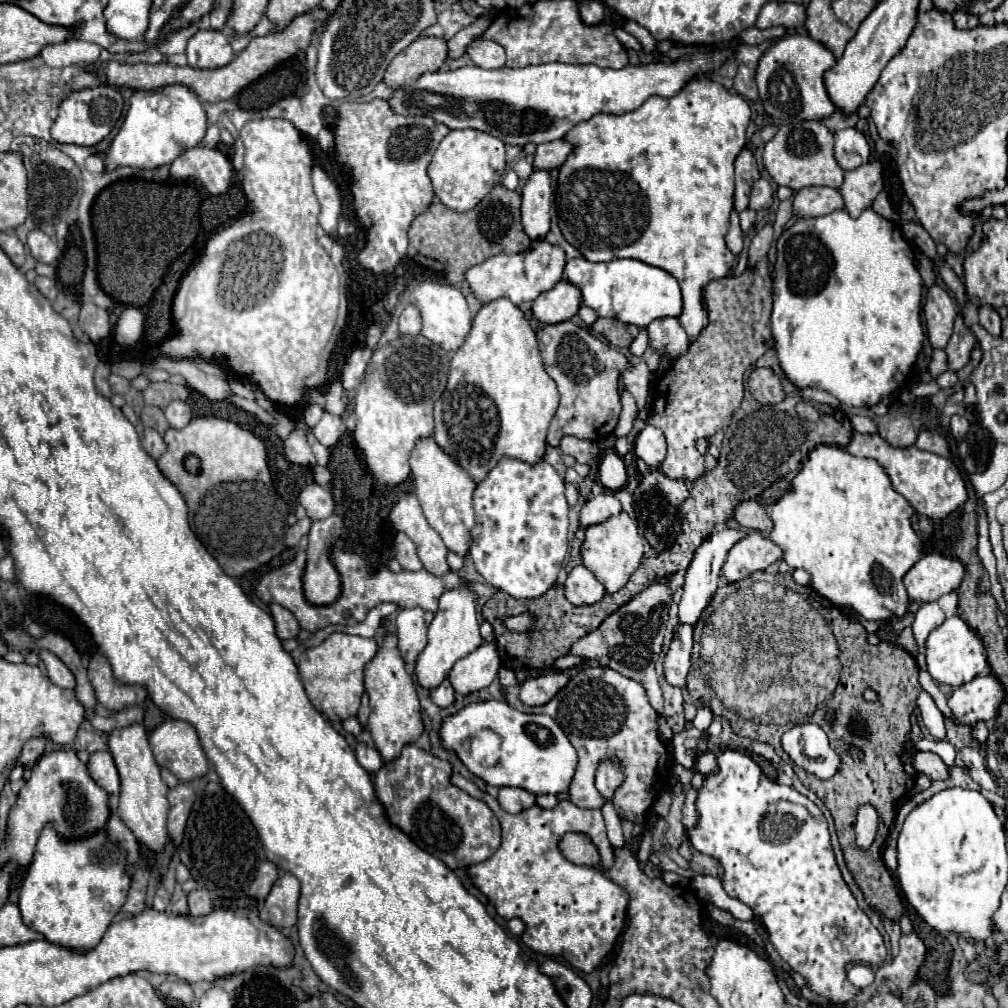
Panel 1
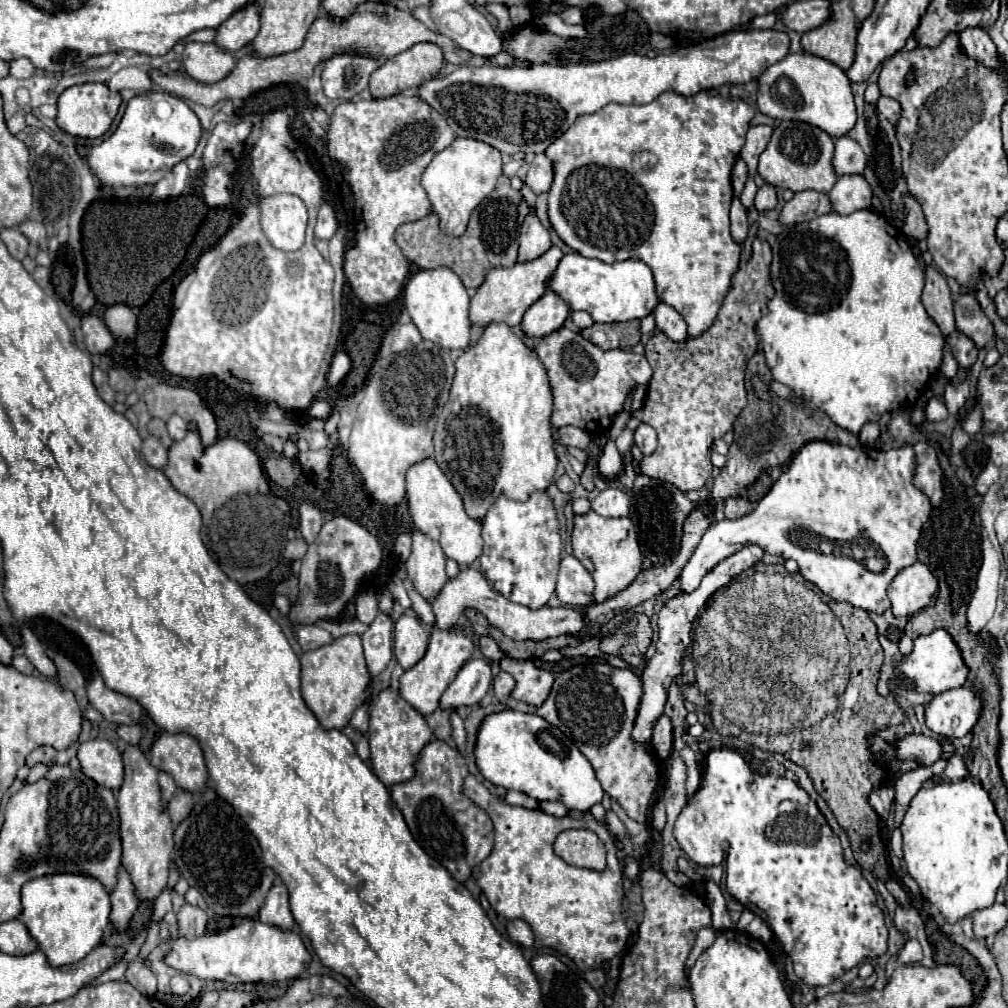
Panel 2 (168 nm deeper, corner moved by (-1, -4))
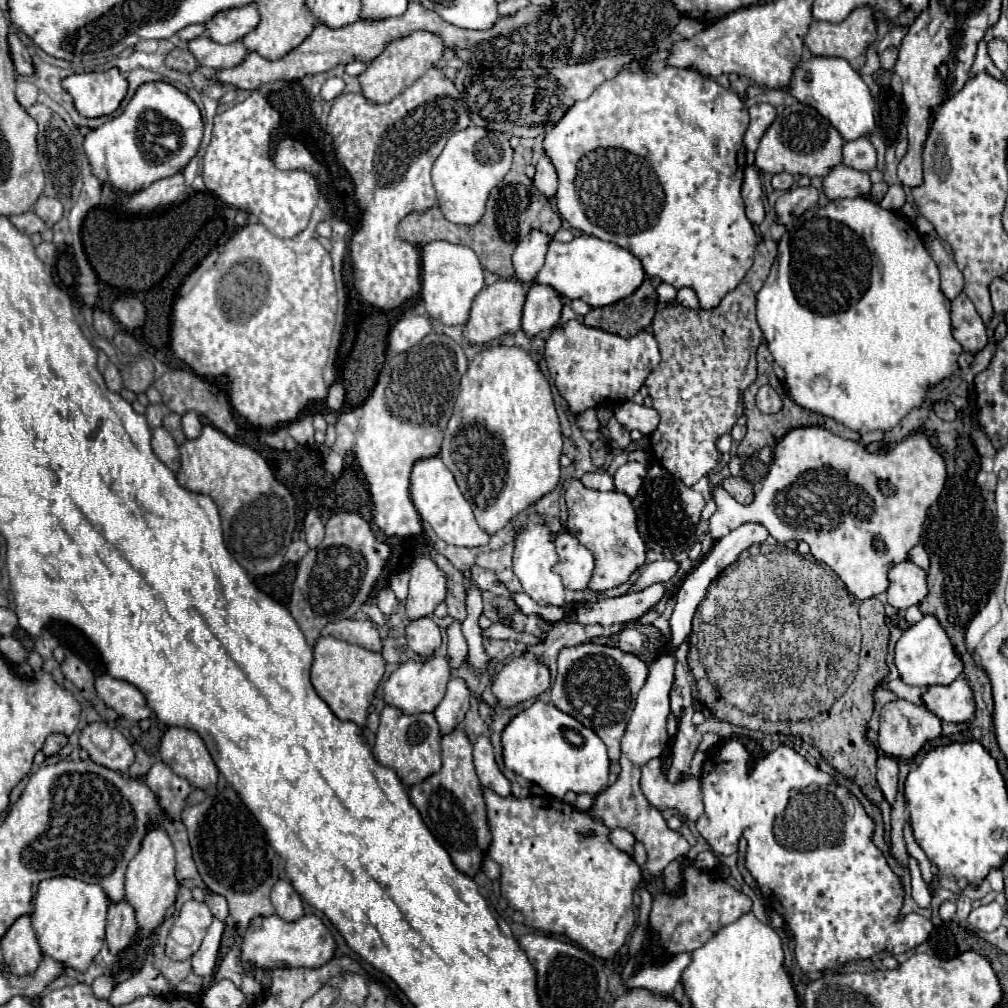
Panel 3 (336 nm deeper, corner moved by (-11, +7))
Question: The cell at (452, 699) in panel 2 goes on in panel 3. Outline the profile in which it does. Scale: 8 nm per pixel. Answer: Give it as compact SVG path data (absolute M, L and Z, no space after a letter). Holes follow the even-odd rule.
M461 678L449 680L445 698L439 702L439 706L433 712L443 736L447 732L453 732L457 728L457 724L465 718L465 714L469 710L469 700L471 700L471 690L467 688L465 680L461 680Z

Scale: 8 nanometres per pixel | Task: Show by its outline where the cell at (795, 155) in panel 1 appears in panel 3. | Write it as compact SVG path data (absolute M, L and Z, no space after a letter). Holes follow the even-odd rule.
M795 102L791 106L785 106L781 114L773 120L773 124L763 134L763 140L759 142L759 148L755 152L755 166L761 172L779 174L799 174L799 176L819 176L823 178L829 168L841 164L841 148L843 138L841 134L831 126L829 120L825 120L815 108Z

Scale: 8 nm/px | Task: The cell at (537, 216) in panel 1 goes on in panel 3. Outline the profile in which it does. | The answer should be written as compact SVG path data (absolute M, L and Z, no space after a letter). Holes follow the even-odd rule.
M531 230L525 240L519 242L515 254L513 254L513 268L515 278L521 282L533 282L537 272L543 266L545 254L547 254L549 236L541 230Z

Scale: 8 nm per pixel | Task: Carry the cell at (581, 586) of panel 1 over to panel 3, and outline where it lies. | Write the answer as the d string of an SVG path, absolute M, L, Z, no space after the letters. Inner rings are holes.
M563 532L555 538L555 550L559 554L559 564L555 564L555 572L559 572L559 576L563 578L565 588L587 590L595 566L593 554L569 532Z

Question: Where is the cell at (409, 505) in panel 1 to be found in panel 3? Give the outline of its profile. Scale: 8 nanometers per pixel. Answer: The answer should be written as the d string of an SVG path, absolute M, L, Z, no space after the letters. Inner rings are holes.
M431 546L417 550L415 566L411 568L409 592L405 600L405 612L409 620L431 616L437 604L445 600L445 574L429 558Z

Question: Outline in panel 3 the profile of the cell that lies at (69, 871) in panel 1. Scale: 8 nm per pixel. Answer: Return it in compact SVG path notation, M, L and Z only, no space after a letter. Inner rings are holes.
M69 876L43 880L37 890L35 912L31 914L43 956L51 956L55 962L61 962L65 968L75 972L85 972L103 948L107 908L107 894L97 884L85 884Z

